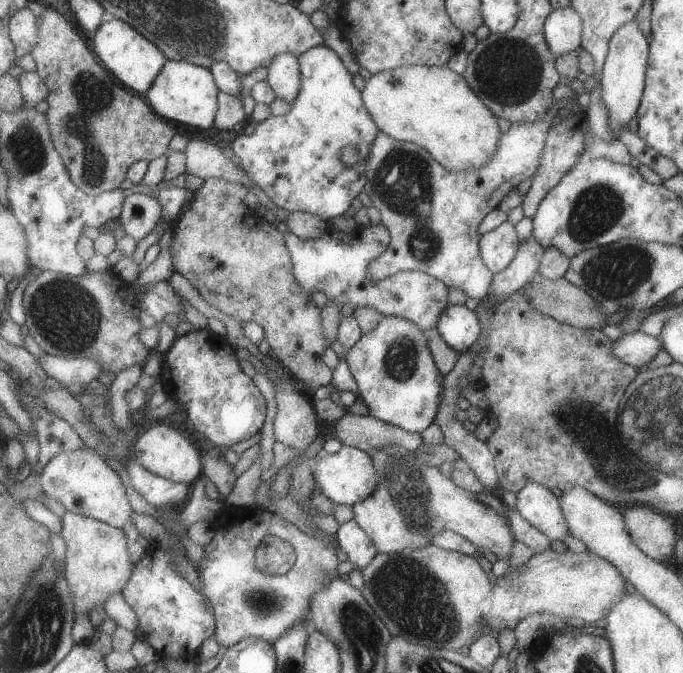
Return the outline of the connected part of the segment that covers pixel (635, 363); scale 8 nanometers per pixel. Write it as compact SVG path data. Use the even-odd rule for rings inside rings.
M640 331L624 333L622 338L613 342L614 355L625 364L636 368L638 372L646 370L662 348L658 337Z

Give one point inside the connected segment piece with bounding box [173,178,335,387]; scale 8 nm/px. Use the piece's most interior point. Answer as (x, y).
(240, 264)

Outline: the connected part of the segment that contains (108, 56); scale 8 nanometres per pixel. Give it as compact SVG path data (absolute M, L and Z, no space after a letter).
M109 18L97 31L94 39L95 52L99 60L110 69L124 86L138 94L146 94L154 87L170 60L159 45L151 42L134 26L118 18Z

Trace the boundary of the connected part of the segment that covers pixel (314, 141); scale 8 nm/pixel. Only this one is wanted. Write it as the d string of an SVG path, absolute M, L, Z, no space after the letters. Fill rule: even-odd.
M326 44L299 58L303 90L293 103L292 112L288 115L272 114L269 119L256 125L253 135L240 135L233 147L247 174L278 207L287 209L290 213L303 211L319 215L329 221L352 213L358 196L362 191L367 191L371 148L380 131L365 104L362 90L354 82L354 74L335 49ZM349 145L355 145L362 156L362 161L356 167L348 167L342 161L343 149Z

